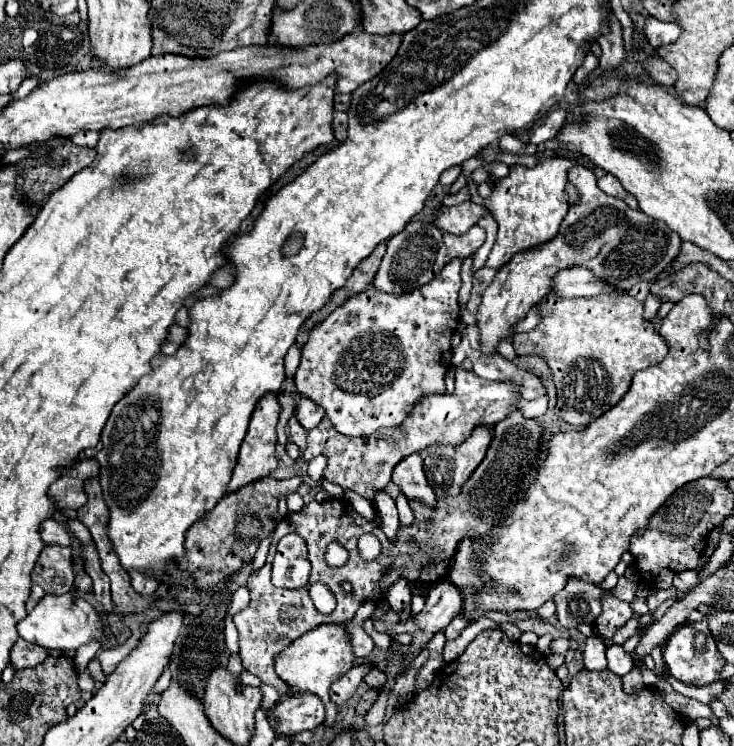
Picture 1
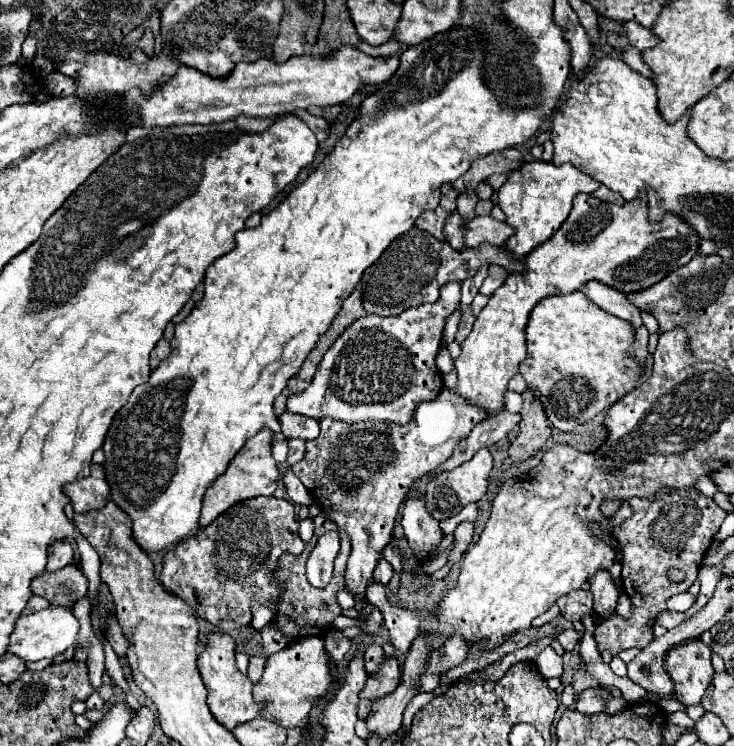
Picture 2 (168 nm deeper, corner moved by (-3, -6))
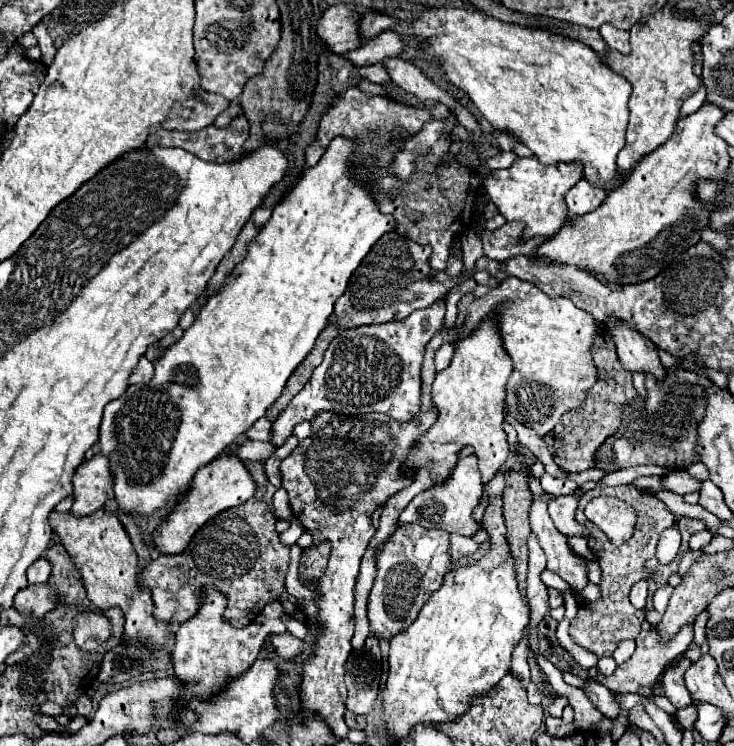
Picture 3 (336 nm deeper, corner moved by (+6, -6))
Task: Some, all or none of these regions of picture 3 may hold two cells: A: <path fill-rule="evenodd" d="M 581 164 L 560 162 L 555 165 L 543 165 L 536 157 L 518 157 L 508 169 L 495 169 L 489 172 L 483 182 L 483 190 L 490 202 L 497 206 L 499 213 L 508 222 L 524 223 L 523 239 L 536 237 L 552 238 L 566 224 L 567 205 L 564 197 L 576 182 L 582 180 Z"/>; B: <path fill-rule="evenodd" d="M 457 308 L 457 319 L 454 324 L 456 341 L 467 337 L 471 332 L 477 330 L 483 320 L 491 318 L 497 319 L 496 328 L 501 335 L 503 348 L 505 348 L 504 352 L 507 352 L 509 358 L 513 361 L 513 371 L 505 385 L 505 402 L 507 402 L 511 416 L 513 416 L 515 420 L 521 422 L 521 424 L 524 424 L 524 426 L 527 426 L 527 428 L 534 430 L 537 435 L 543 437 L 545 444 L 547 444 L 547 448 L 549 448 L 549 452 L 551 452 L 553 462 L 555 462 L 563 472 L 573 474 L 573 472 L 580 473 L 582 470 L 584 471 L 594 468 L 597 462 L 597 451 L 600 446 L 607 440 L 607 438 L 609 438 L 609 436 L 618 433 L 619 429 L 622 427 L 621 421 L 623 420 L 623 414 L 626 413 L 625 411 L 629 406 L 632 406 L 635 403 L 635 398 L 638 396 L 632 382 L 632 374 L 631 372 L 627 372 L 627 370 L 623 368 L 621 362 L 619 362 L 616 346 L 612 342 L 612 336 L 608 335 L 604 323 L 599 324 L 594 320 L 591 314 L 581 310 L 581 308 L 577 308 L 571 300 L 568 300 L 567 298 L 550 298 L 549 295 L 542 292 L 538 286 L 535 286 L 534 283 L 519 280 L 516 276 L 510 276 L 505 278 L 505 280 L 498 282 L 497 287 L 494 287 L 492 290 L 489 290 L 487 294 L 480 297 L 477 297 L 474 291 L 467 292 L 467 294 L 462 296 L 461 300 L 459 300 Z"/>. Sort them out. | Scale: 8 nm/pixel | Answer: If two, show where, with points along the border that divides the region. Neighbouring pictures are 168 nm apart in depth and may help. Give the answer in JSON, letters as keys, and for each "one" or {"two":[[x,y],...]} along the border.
{"A":"one","B":{"two":[[599,324],[589,349],[597,378],[582,402],[564,413],[544,437]]}}

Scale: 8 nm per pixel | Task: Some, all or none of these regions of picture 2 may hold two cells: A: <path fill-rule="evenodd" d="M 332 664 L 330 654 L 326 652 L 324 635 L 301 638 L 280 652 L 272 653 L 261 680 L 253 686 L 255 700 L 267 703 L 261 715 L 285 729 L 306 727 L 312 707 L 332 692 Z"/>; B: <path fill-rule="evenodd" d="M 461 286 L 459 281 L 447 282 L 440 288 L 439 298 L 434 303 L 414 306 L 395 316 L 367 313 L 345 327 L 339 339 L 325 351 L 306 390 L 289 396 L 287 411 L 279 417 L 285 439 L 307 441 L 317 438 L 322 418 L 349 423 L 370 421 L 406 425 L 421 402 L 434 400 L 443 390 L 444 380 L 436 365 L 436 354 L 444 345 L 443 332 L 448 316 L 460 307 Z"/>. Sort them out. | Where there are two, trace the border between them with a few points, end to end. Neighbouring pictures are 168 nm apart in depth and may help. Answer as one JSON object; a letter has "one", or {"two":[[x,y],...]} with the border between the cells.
{"A":"one","B":{"two":[[287,412],[300,413],[318,420]]}}

